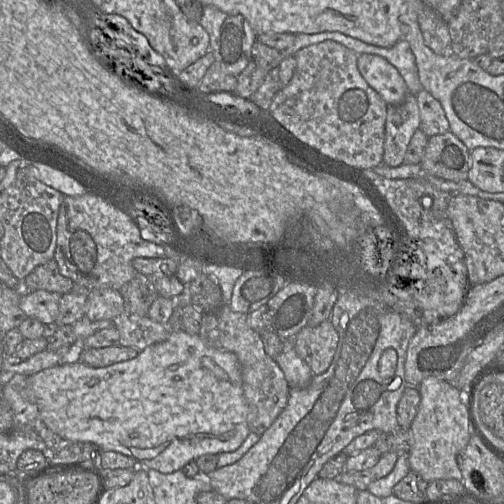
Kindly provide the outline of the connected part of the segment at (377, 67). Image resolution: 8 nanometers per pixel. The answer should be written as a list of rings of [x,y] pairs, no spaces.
[[[359,54],[357,67],[365,81],[387,105],[402,103],[409,93],[398,70],[383,57],[374,54]]]

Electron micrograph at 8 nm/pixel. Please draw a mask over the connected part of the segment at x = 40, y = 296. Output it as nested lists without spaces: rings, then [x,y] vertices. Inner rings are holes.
[[[46,290],[24,292],[20,299],[20,309],[26,317],[35,318],[42,324],[50,324],[56,320],[61,296]]]

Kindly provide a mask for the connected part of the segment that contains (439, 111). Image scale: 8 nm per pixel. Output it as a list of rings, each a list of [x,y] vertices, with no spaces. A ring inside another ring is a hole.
[[[422,89],[416,95],[419,108],[421,131],[432,137],[449,131],[450,125],[441,103],[428,91]]]

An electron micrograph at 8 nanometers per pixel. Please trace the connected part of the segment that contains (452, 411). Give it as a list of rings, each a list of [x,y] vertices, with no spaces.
[[[428,377],[418,387],[420,404],[410,426],[412,446],[410,470],[417,472],[427,483],[440,479],[462,481],[457,456],[466,448],[471,436],[467,408],[462,393],[455,383]]]

